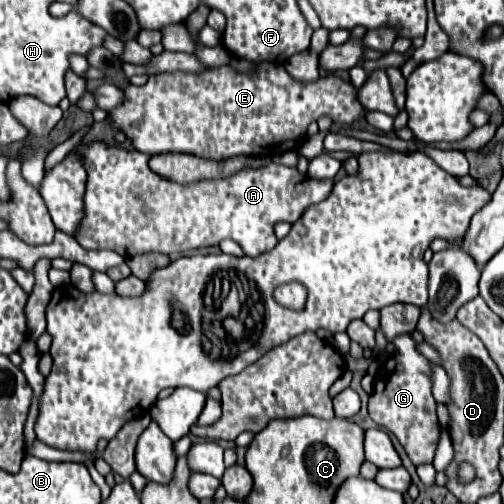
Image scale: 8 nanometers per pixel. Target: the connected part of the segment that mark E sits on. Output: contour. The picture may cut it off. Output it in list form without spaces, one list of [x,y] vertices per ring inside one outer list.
[[[262,63],[254,77],[234,73],[234,69],[216,67],[202,77],[186,77],[184,73],[158,73],[150,75],[142,87],[130,85],[126,91],[126,105],[110,111],[114,125],[120,127],[134,147],[148,155],[160,153],[188,153],[200,159],[226,161],[238,155],[254,155],[264,159],[278,159],[286,151],[298,149],[306,135],[308,125],[328,115],[334,123],[352,125],[366,117],[366,109],[358,101],[358,89],[334,73],[326,73],[316,81],[298,81],[278,63]]]

